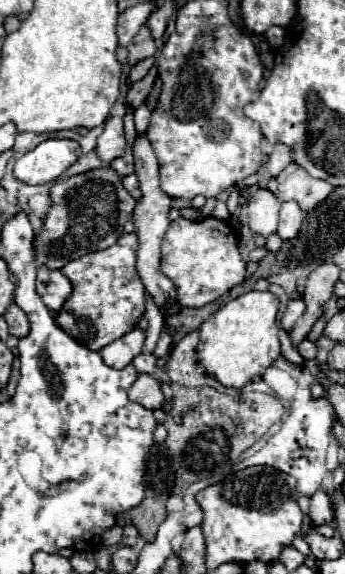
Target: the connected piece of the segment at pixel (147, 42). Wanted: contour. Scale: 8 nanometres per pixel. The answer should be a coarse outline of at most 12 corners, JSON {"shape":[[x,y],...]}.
{"shape":[[147,23],[141,25],[129,49],[129,63],[135,65],[155,55],[157,45]]}

